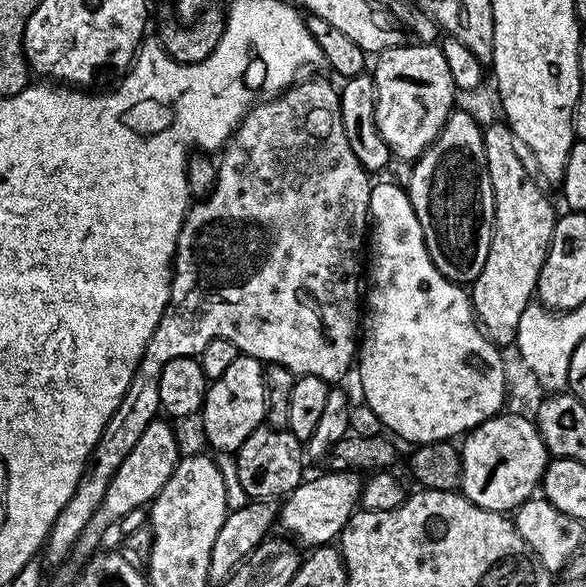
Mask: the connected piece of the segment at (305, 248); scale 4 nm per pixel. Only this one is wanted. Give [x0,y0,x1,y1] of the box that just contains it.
[46,79,372,565]

